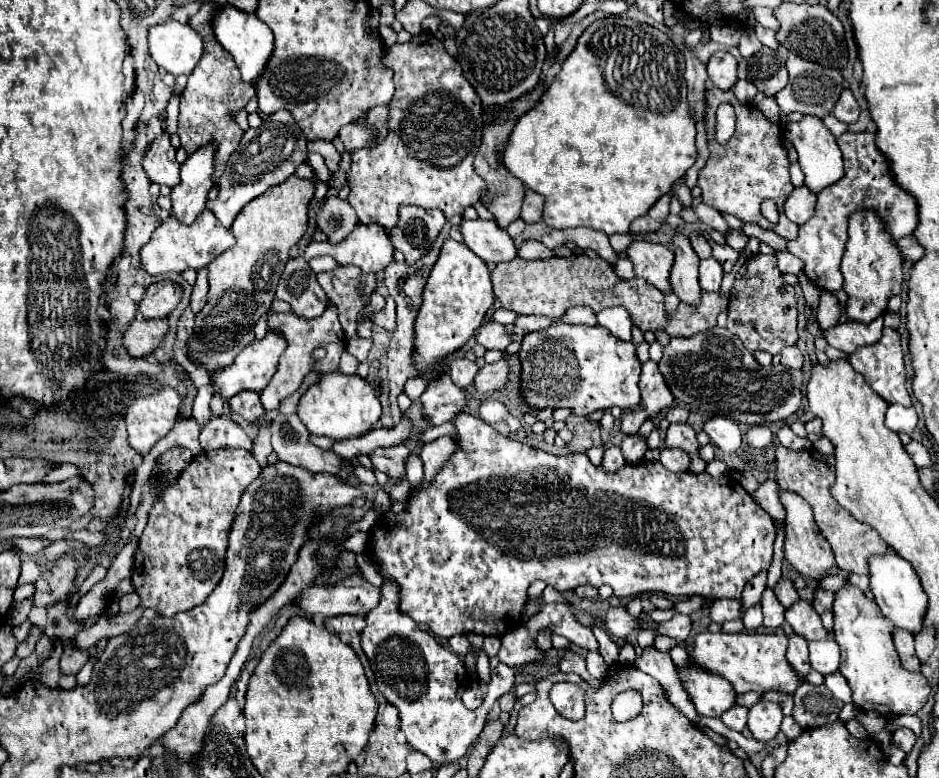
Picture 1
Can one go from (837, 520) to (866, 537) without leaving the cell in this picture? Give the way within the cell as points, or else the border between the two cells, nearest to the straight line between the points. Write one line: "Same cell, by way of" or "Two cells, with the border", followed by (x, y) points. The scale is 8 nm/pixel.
Same cell, by way of (865, 538)

